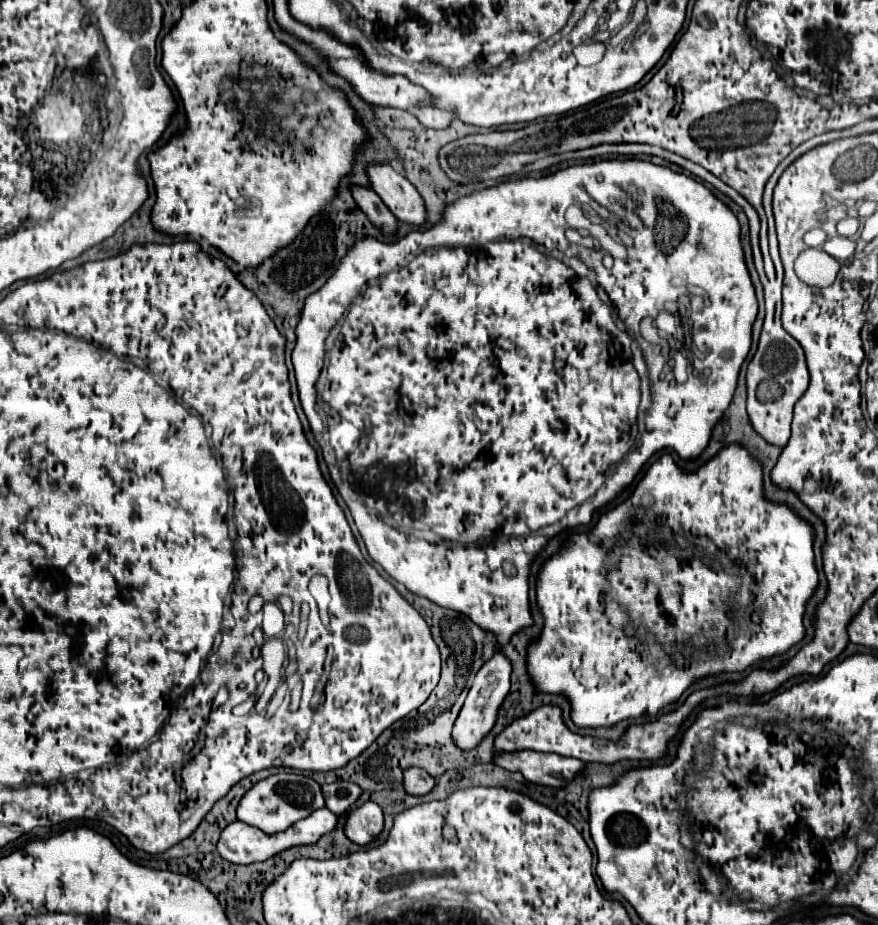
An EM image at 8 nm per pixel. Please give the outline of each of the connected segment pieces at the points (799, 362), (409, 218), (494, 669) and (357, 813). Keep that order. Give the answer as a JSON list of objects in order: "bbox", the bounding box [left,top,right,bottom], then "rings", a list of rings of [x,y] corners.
[{"bbox":[747,319,809,445],"rings":[[[765,319],[757,351],[747,365],[747,413],[755,431],[773,445],[785,445],[789,441],[793,405],[807,387],[809,371],[801,345],[781,327],[781,319]]]},{"bbox":[367,165,427,225],"rings":[[[369,165],[367,169],[373,191],[383,199],[391,213],[411,225],[423,225],[427,219],[425,203],[419,191],[407,181],[405,175],[397,173],[391,165]]]},{"bbox":[451,653,512,751],"rings":[[[503,653],[493,655],[475,675],[475,681],[469,689],[469,695],[465,699],[463,709],[459,711],[455,723],[453,723],[453,731],[451,737],[455,737],[455,745],[463,751],[471,751],[475,745],[479,745],[483,741],[483,737],[493,729],[495,721],[497,721],[497,713],[499,707],[503,703],[503,699],[507,697],[511,686],[512,666],[507,657]]]},{"bbox":[345,801,383,847],"rings":[[[367,801],[349,815],[345,823],[345,835],[353,843],[365,847],[375,841],[375,837],[383,831],[383,825],[383,811],[375,803]]]}]

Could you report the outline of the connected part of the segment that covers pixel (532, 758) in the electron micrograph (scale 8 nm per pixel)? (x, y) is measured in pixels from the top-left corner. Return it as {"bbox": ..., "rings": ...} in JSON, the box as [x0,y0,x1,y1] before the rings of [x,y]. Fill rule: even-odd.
{"bbox":[495,751,585,787],"rings":[[[539,751],[497,753],[495,765],[507,771],[521,771],[521,775],[527,781],[547,787],[567,785],[585,767],[585,763],[579,759],[561,757],[555,753],[539,753]]]}

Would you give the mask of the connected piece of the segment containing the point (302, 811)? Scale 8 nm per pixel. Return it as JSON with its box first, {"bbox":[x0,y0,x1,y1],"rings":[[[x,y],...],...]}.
{"bbox":[237,773,325,835],"rings":[[[277,773],[255,783],[247,791],[247,795],[241,799],[237,807],[237,819],[247,825],[255,825],[271,835],[285,831],[287,827],[291,827],[299,819],[305,819],[319,807],[325,807],[325,799],[321,793],[321,785],[317,781],[299,773]]]}

